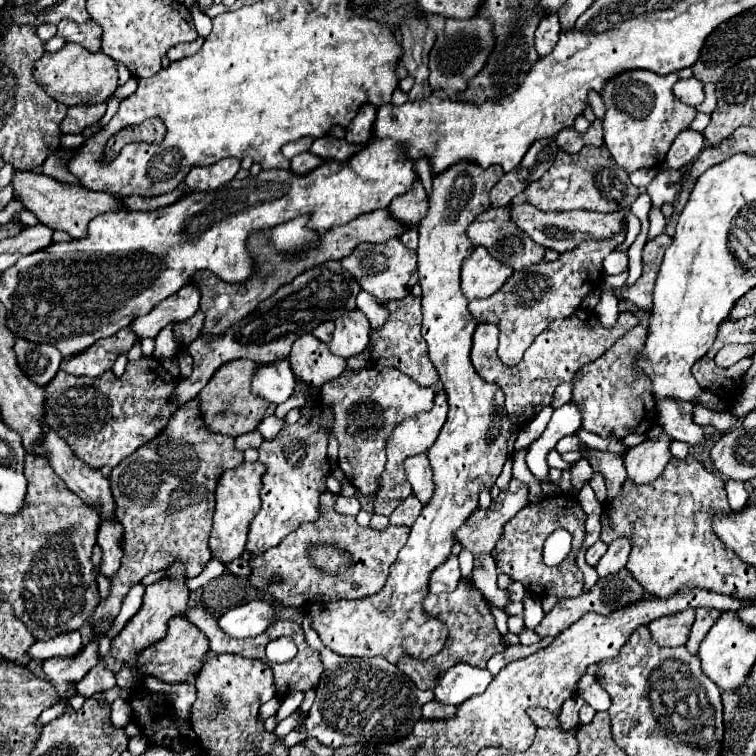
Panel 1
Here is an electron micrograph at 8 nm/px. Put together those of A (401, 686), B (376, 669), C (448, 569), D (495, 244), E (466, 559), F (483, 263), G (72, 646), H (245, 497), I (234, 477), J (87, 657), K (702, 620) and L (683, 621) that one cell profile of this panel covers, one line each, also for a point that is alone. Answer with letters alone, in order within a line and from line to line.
A B
C
D
E
F
G
H I
J
K
L

